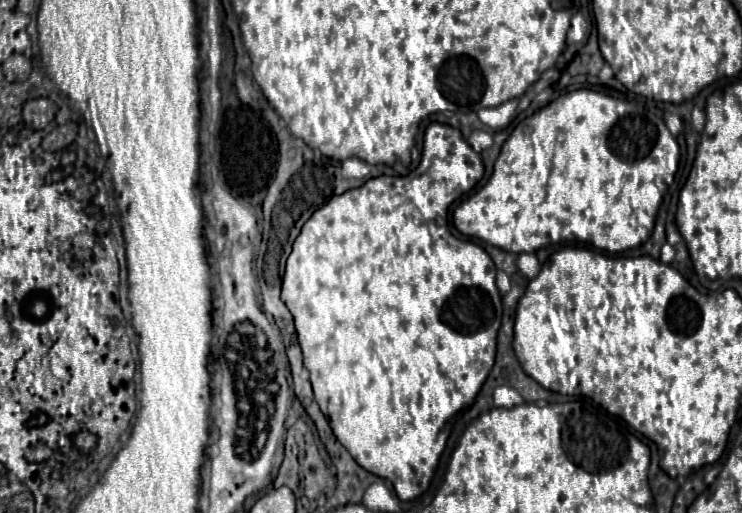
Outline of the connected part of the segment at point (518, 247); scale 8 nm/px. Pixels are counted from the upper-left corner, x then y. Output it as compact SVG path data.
M582 88L582 90L560 96L558 100L554 100L548 106L540 108L534 116L526 118L514 128L514 132L508 136L508 140L502 146L502 152L500 152L500 156L494 164L494 172L492 172L490 180L476 194L468 196L462 204L456 206L454 214L452 214L452 222L454 222L458 232L462 232L466 236L480 238L480 240L484 240L492 246L498 246L498 248L502 248L506 252L514 252L514 254L522 254L522 252L532 254L540 248L546 248L546 246L558 244L558 242L584 242L584 244L590 244L590 246L594 246L598 250L604 250L604 252L610 252L610 254L626 252L626 250L642 246L650 238L650 234L654 230L656 212L658 212L658 208L662 204L662 198L664 198L664 194L666 194L668 186L672 184L674 174L678 170L678 158L680 158L678 142L668 132L662 118L658 118L652 112L646 112L642 108L632 106L628 100L618 100L618 98L612 98L608 94Z

